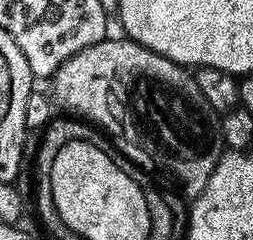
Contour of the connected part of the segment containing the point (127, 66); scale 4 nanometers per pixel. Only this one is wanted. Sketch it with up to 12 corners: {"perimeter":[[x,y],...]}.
{"perimeter":[[109,36],[51,97],[194,200],[226,150],[185,67]]}

